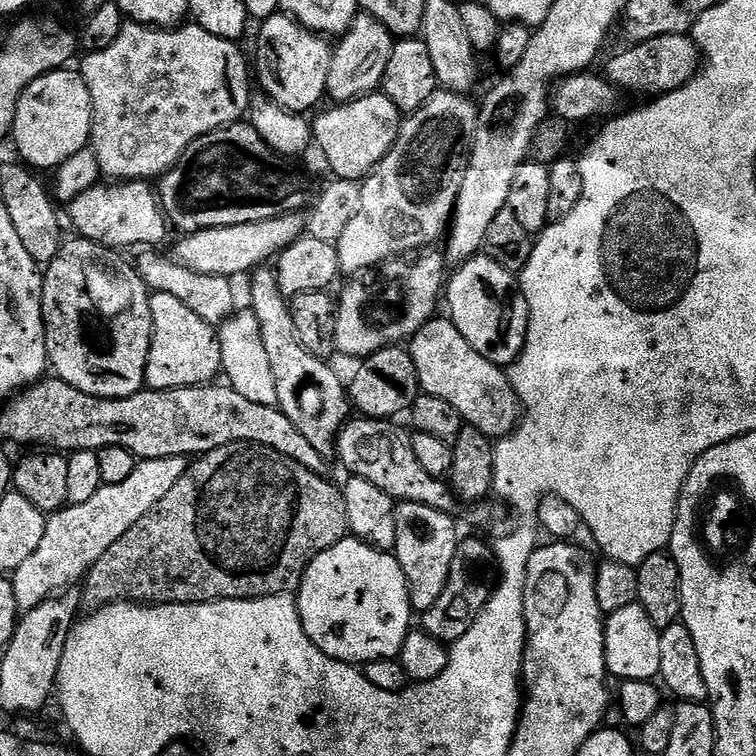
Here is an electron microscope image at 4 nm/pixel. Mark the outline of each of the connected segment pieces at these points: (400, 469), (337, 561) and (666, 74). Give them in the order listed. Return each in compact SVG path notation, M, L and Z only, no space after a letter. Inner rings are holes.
M352 418L345 423L344 427L340 429L339 436L336 437L335 455L340 456L340 464L348 471L347 475L366 478L366 482L374 482L374 486L378 486L378 490L390 494L397 502L409 500L418 502L422 506L430 506L434 510L442 510L449 514L455 513L456 504L458 505L456 493L450 490L444 480L434 478L430 474L426 474L426 470L422 470L418 458L414 458L411 439L407 435L403 436L394 425L395 423L386 420L369 420L367 418Z
M355 538L339 540L330 550L322 550L304 572L295 597L300 610L304 632L330 658L343 664L363 666L372 660L390 660L399 657L404 640L413 627L412 603L408 593L406 574L392 552L379 552Z
M662 34L662 38L650 38L641 44L628 46L608 64L606 79L621 93L633 92L644 98L659 98L686 86L702 67L700 48L688 34Z

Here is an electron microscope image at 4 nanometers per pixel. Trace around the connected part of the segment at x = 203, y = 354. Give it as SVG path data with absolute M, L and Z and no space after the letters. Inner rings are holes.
M151 293L152 345L144 382L149 389L161 392L167 388L194 388L208 386L222 372L220 362L220 338L217 329L202 322L190 306L178 302L174 294Z

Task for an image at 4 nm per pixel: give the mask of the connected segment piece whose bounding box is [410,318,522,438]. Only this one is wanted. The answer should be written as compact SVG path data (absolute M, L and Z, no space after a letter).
M433 318L422 325L410 341L410 351L423 395L450 402L467 427L477 428L489 438L503 438L516 429L522 405L516 399L507 371L501 365L482 358L482 354L462 338L451 319Z

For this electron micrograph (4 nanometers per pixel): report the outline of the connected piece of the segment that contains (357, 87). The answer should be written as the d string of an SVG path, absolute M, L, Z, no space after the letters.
M356 15L348 31L339 37L335 45L330 62L330 75L326 78L327 99L333 105L338 105L373 95L383 85L386 62L390 62L393 43L392 32L386 30L382 22L378 22L378 18Z

